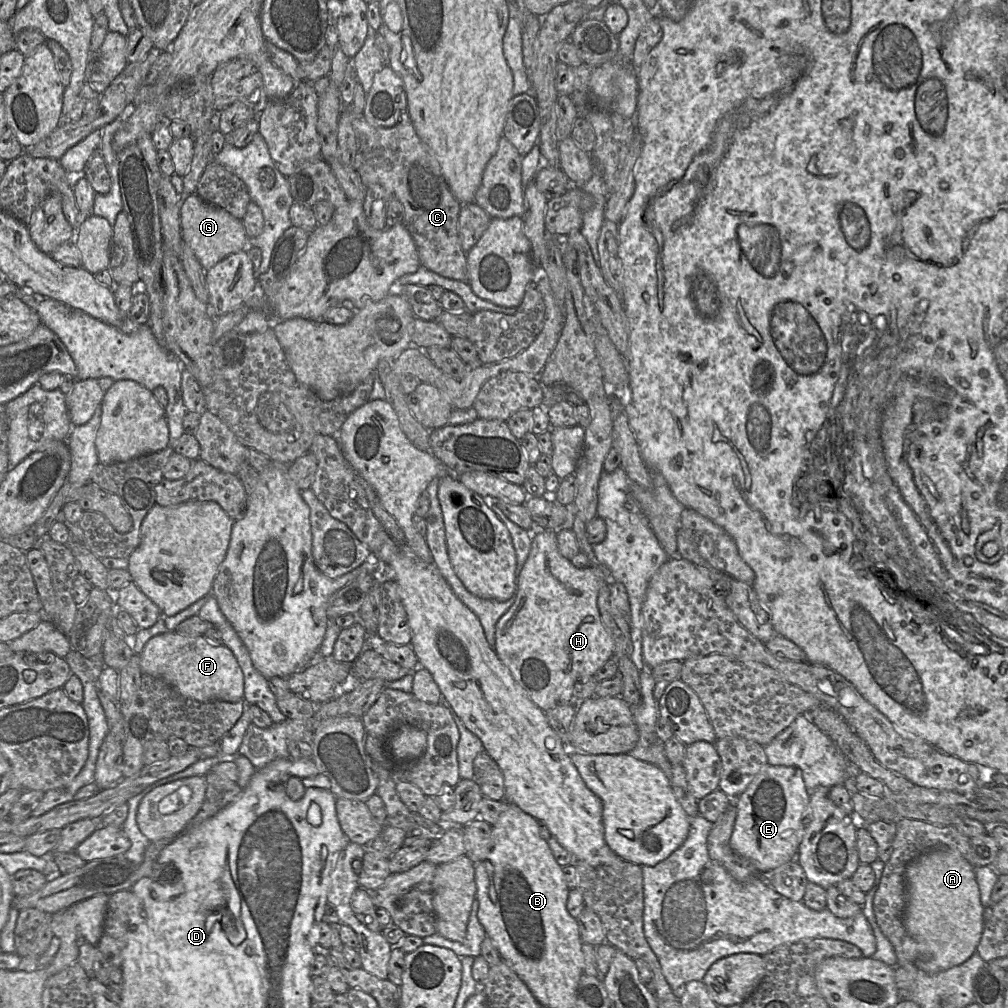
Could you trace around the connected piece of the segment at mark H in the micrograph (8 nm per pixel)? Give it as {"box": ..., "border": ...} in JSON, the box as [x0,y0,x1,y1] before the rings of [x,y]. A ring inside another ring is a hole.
{"box":[495,530,614,712],"border":[[[545,530],[534,532],[532,534],[532,545],[529,556],[517,578],[516,600],[509,610],[499,619],[496,624],[496,643],[495,651],[500,660],[508,667],[516,682],[526,691],[529,698],[544,712],[555,708],[558,705],[569,704],[573,702],[575,685],[578,682],[585,681],[589,678],[594,678],[595,673],[614,655],[614,640],[605,625],[602,622],[600,611],[598,608],[598,594],[604,584],[609,584],[609,570],[599,564],[591,565],[587,568],[577,568],[572,561],[565,558],[559,551],[557,545],[557,534],[559,530]]]}

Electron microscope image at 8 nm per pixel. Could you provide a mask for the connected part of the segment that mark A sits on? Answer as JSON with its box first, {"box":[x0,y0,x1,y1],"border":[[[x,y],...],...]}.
{"box":[903,847,984,974],"border":[[[941,847],[912,860],[904,878],[907,903],[903,924],[919,945],[915,966],[934,974],[964,963],[976,952],[983,931],[984,907],[974,867],[957,850]]]}

